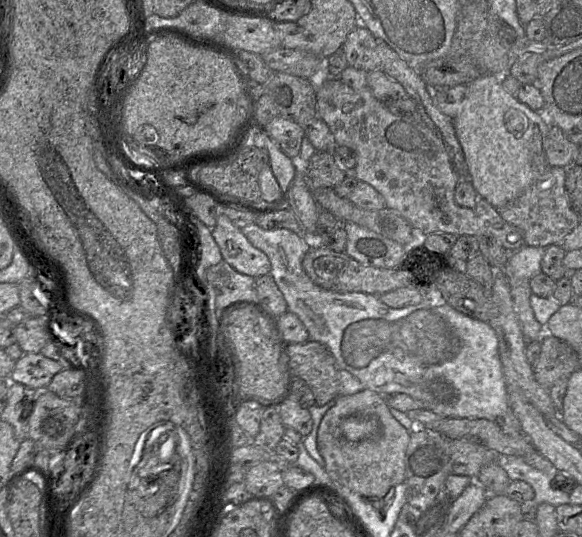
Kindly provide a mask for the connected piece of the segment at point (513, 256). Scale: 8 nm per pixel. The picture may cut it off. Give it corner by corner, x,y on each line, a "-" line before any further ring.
525,245
515,252
510,252
504,271
507,279
514,276
519,279
530,280
541,271
541,260
545,248

